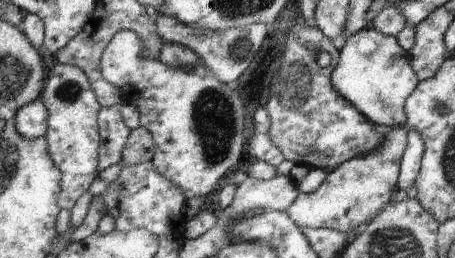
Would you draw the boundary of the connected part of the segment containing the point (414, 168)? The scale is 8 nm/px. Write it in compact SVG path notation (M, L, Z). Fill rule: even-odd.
M407 129L407 147L400 161L399 179L397 188L408 189L415 185L421 169L421 159L424 155L424 139L418 131Z

